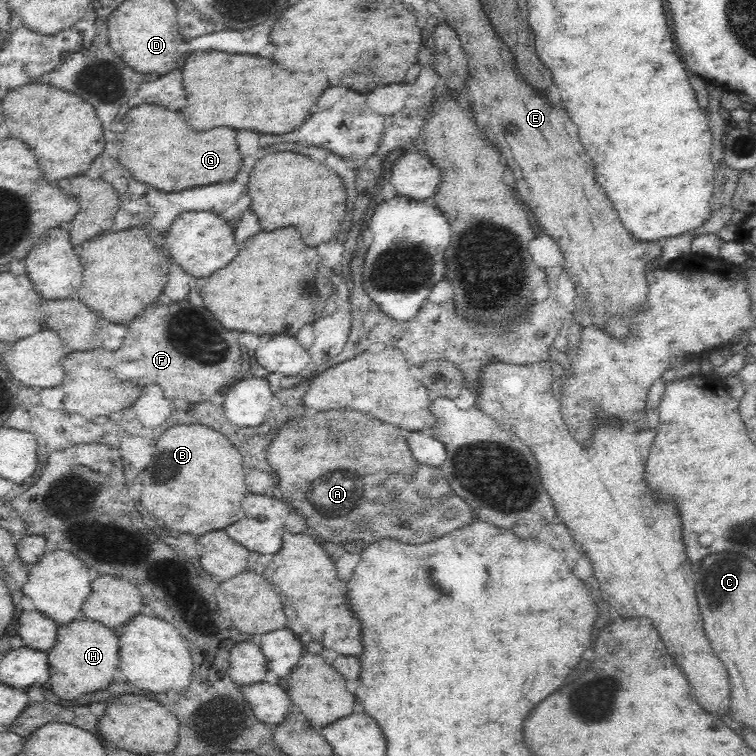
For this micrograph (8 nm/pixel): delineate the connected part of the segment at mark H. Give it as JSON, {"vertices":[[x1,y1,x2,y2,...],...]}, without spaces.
{"vertices":[[85,617,61,625,56,644,46,652,50,671,47,688,65,701,107,690,114,683,114,671,120,666,117,635,116,631,102,623]]}

